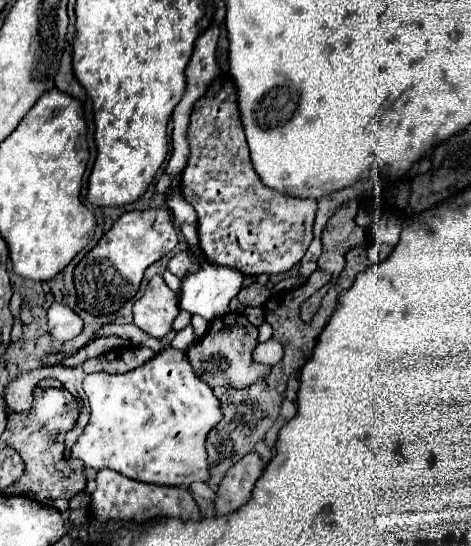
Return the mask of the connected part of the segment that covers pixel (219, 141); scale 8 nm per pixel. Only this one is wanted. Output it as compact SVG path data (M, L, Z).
M221 74L213 82L213 86L209 86L205 96L201 96L193 106L187 138L191 154L181 176L181 194L197 212L197 232L207 262L237 268L247 276L279 274L293 268L303 258L309 242L313 240L313 218L317 202L281 196L271 188L265 188L265 184L261 184L249 160L249 148L237 110L235 84L227 74Z

